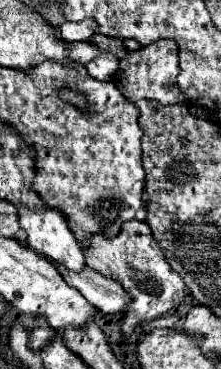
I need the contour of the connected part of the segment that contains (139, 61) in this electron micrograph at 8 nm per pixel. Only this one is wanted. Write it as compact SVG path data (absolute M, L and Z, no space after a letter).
M161 39L121 59L121 65L113 77L113 83L131 103L139 99L155 99L161 105L171 105L171 103L183 103L183 95L177 89L177 75L179 75L177 43L169 39Z

